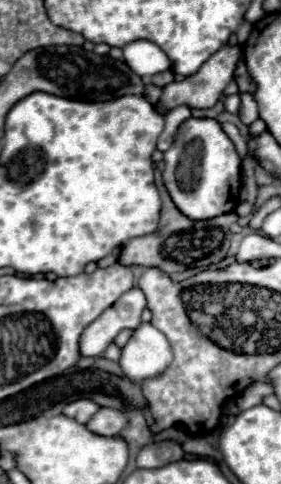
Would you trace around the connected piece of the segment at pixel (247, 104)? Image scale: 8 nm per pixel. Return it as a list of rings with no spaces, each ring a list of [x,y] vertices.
[[[240,95],[242,97],[242,105],[240,105],[240,121],[244,125],[252,125],[258,119],[258,105],[252,99],[252,95]]]

